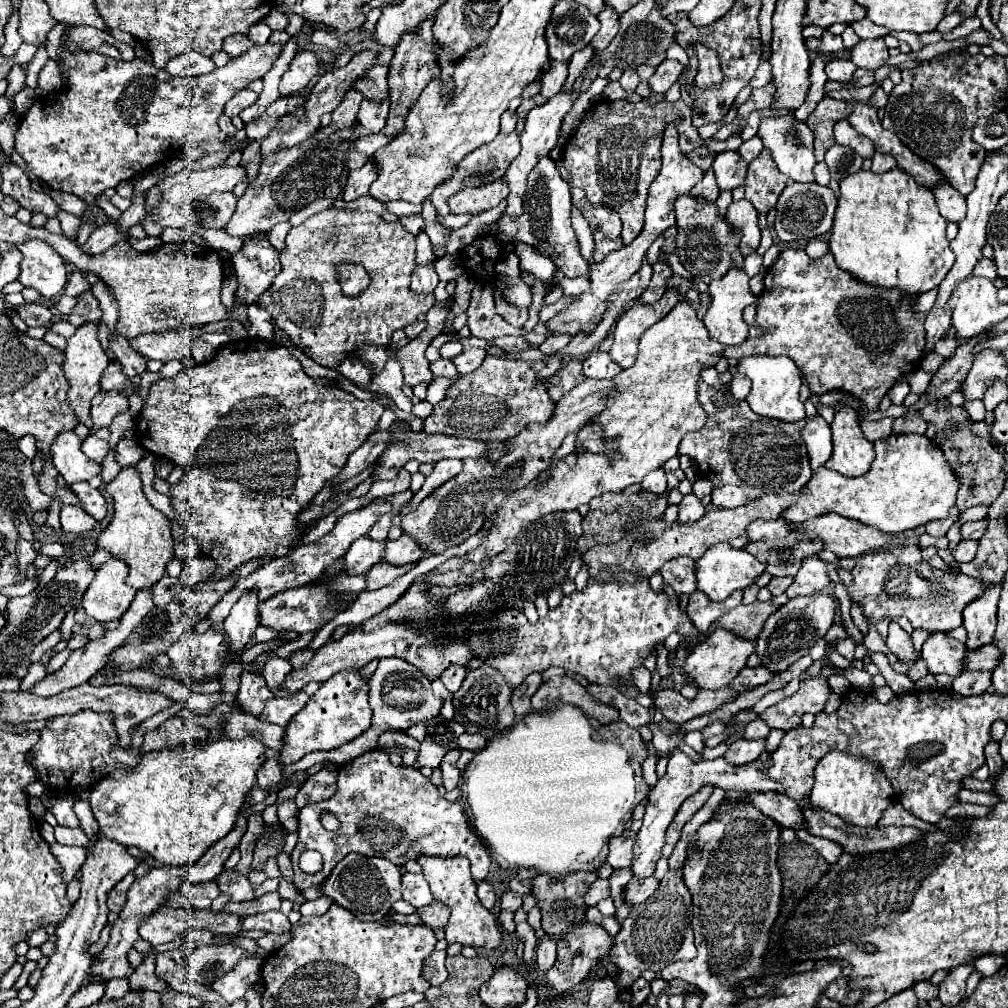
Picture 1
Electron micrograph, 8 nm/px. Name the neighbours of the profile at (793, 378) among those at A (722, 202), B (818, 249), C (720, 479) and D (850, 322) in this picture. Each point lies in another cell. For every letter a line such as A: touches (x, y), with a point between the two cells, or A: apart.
A: apart
B: apart
C: touches (770, 418)
D: touches (773, 355)

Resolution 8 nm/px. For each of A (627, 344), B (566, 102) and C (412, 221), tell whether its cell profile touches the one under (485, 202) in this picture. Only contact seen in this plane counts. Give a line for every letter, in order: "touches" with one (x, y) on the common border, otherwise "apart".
A: apart
B: touches (507, 188)
C: apart

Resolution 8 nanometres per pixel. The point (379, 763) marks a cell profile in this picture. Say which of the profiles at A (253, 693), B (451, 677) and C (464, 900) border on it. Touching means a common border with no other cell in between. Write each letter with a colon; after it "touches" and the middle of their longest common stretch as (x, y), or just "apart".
A: apart
B: apart
C: touches (451, 857)

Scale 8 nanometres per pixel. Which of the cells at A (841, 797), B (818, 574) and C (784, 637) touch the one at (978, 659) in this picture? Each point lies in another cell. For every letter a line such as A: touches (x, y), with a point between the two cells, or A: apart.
A: apart
B: apart
C: apart

